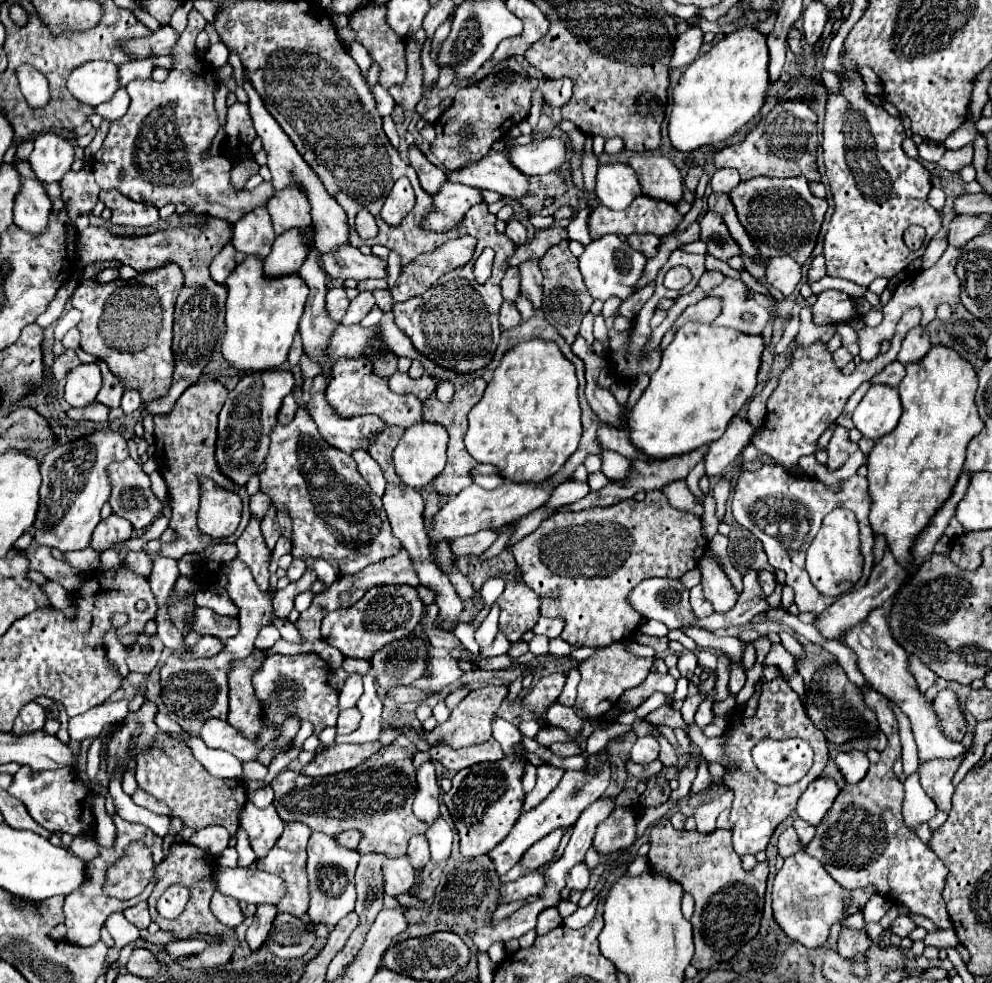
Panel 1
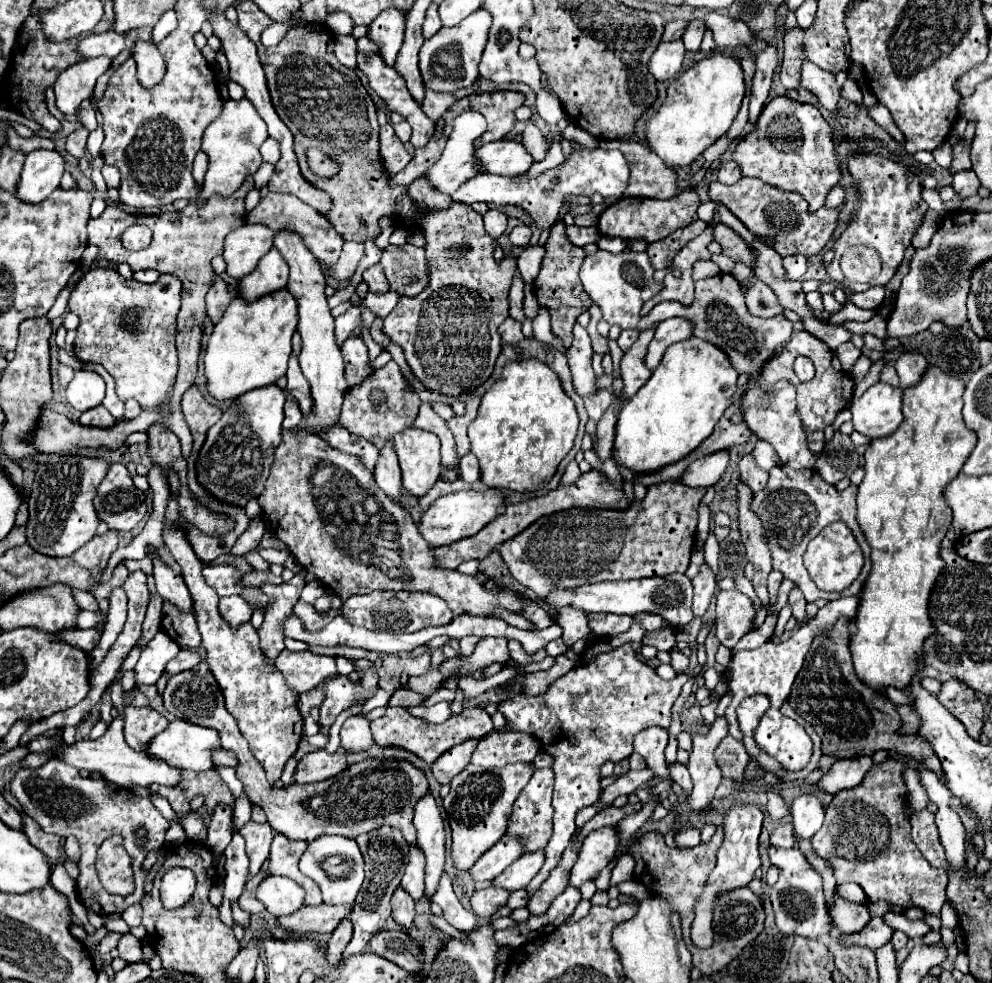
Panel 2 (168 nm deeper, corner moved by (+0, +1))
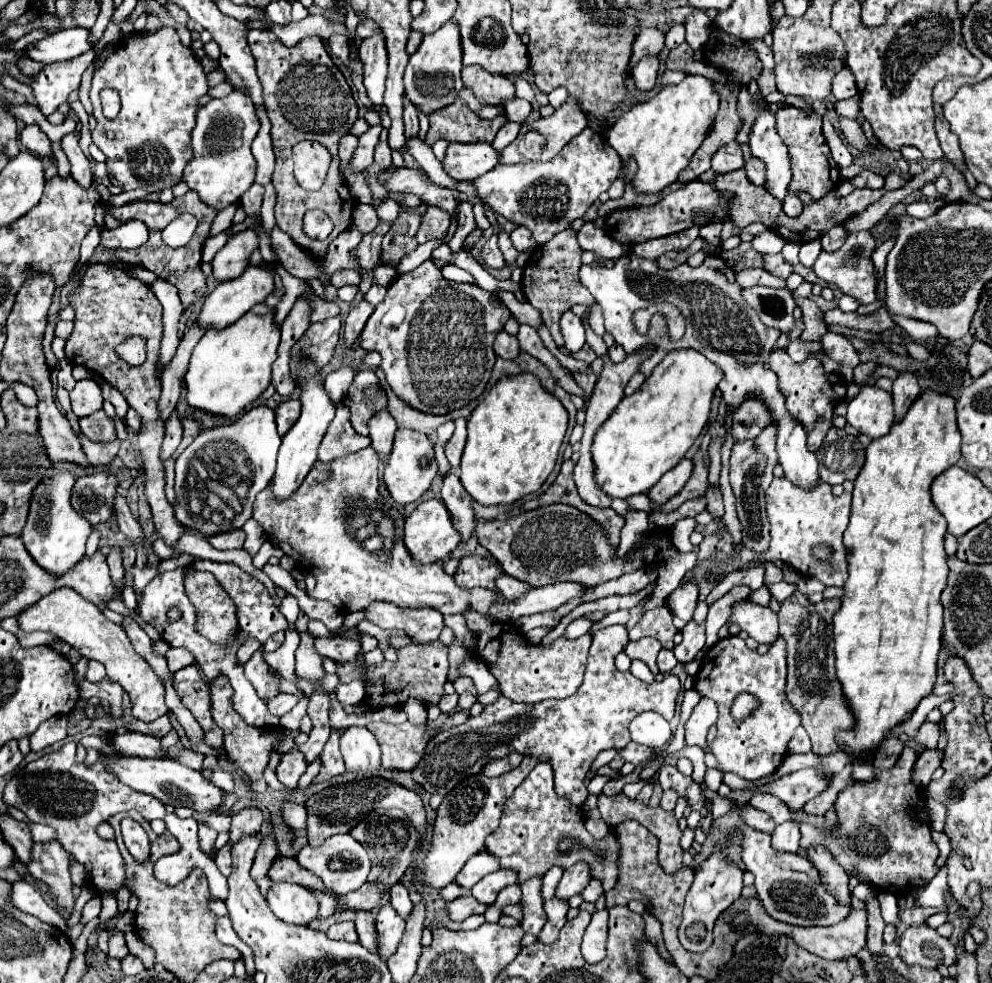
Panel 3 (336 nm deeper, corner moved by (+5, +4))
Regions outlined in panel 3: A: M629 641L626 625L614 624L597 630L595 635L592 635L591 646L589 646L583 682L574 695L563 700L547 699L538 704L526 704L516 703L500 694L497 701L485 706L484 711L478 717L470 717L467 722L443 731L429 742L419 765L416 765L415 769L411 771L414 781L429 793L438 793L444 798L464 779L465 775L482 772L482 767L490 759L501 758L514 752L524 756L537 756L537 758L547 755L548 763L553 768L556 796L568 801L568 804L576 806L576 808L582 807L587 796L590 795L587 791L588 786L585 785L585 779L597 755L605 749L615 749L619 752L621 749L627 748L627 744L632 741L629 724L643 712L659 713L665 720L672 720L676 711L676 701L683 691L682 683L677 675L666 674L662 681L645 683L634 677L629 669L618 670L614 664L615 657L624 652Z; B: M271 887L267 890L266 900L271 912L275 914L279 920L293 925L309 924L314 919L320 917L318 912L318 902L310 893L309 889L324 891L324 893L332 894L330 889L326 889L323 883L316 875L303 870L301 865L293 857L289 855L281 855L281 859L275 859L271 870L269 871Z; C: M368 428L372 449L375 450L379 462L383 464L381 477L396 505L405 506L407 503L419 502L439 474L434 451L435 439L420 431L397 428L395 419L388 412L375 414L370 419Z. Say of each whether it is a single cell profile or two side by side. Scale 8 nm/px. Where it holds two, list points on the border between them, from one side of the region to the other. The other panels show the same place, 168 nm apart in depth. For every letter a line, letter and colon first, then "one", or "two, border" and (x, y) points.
A: one
B: two, border (272, 882), (278, 880), (295, 882), (308, 889)
C: two, border (398, 428), (393, 433), (390, 454), (382, 463)

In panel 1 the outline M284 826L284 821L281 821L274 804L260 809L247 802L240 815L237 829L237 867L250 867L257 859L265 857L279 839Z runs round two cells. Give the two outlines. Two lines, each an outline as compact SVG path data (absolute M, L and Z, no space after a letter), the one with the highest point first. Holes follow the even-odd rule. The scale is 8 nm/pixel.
M247 802L240 815L239 828L248 832L249 844L257 859L268 854L282 834L284 826L284 821L281 821L274 804L260 809Z
M244 828L237 829L238 841L236 843L236 851L238 851L238 866L240 868L247 868L257 861L256 854L253 852L251 844L249 844L248 832Z

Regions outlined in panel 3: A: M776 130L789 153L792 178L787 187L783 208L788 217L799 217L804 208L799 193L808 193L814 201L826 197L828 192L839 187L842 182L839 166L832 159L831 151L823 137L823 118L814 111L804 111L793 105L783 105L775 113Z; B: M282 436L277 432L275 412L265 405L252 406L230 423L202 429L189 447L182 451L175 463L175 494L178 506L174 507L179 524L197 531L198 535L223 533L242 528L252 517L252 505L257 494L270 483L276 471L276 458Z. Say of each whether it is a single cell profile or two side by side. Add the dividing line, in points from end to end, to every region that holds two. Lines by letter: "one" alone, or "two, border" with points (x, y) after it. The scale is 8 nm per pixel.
A: one
B: one

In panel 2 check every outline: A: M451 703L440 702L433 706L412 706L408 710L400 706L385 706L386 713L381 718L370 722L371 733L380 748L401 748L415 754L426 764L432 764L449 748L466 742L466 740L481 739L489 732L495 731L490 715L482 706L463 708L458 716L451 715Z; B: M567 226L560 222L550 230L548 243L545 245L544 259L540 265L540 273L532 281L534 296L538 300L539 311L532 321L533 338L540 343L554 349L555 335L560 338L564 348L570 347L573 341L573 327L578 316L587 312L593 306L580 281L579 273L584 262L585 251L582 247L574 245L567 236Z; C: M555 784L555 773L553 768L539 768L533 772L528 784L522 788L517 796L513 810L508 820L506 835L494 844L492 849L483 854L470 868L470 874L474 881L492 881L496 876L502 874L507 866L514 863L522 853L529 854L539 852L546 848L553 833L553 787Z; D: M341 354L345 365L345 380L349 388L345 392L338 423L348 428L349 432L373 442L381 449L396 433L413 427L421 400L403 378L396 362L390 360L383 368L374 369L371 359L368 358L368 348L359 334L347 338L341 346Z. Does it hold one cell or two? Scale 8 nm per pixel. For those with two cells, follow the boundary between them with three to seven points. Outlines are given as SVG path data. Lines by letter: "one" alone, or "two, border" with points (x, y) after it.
A: two, border (408, 710), (412, 715), (431, 722), (441, 722), (451, 716)
B: two, border (540, 307), (542, 306), (547, 310), (551, 332), (554, 335)
C: two, border (506, 835), (515, 837), (519, 841), (523, 852)
D: two, border (375, 370), (366, 378), (349, 387)

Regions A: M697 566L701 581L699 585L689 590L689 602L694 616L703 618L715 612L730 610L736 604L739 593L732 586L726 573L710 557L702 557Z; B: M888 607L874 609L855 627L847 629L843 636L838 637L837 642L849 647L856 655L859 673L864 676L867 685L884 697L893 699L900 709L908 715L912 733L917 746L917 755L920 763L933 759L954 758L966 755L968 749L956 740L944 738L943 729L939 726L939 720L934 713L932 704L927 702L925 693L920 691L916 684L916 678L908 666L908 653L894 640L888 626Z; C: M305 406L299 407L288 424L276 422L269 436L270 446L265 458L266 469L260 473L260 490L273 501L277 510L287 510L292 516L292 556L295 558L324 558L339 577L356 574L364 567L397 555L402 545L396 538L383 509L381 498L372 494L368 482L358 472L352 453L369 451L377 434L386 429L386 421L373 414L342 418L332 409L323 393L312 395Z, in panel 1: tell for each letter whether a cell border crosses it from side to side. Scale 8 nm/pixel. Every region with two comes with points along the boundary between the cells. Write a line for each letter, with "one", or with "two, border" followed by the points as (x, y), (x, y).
A: two, border (699, 584), (703, 596), (715, 611)
B: one
C: two, border (305, 406), (319, 434), (335, 448), (351, 454)

